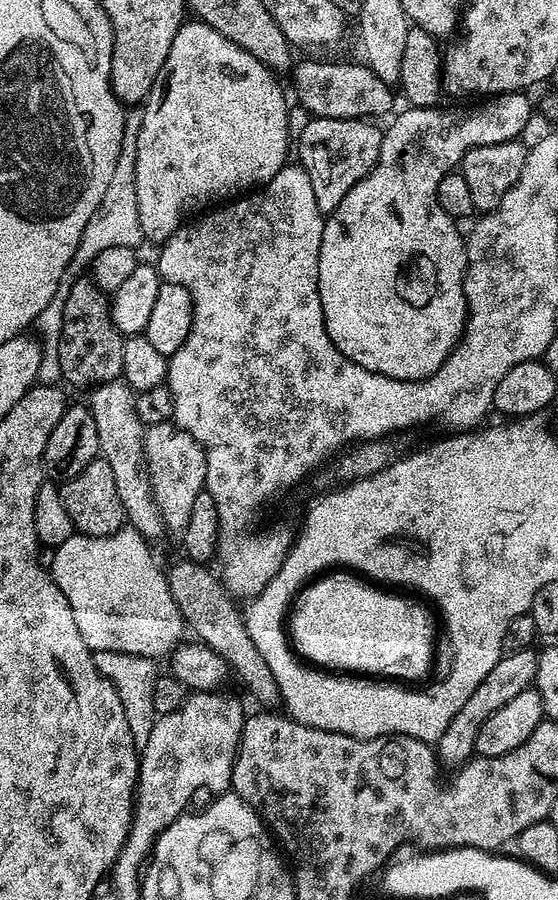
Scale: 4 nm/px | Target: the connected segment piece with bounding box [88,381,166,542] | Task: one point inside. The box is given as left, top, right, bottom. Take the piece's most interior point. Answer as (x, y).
(120, 432)

